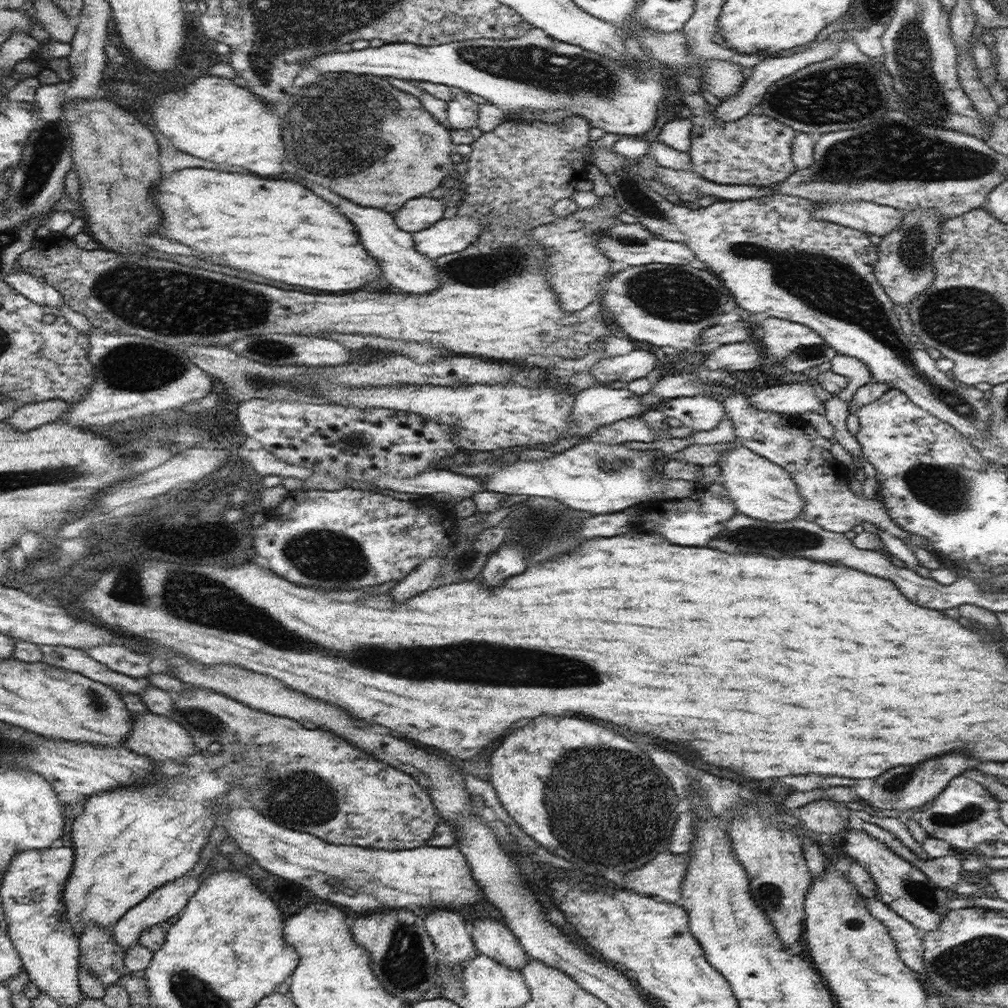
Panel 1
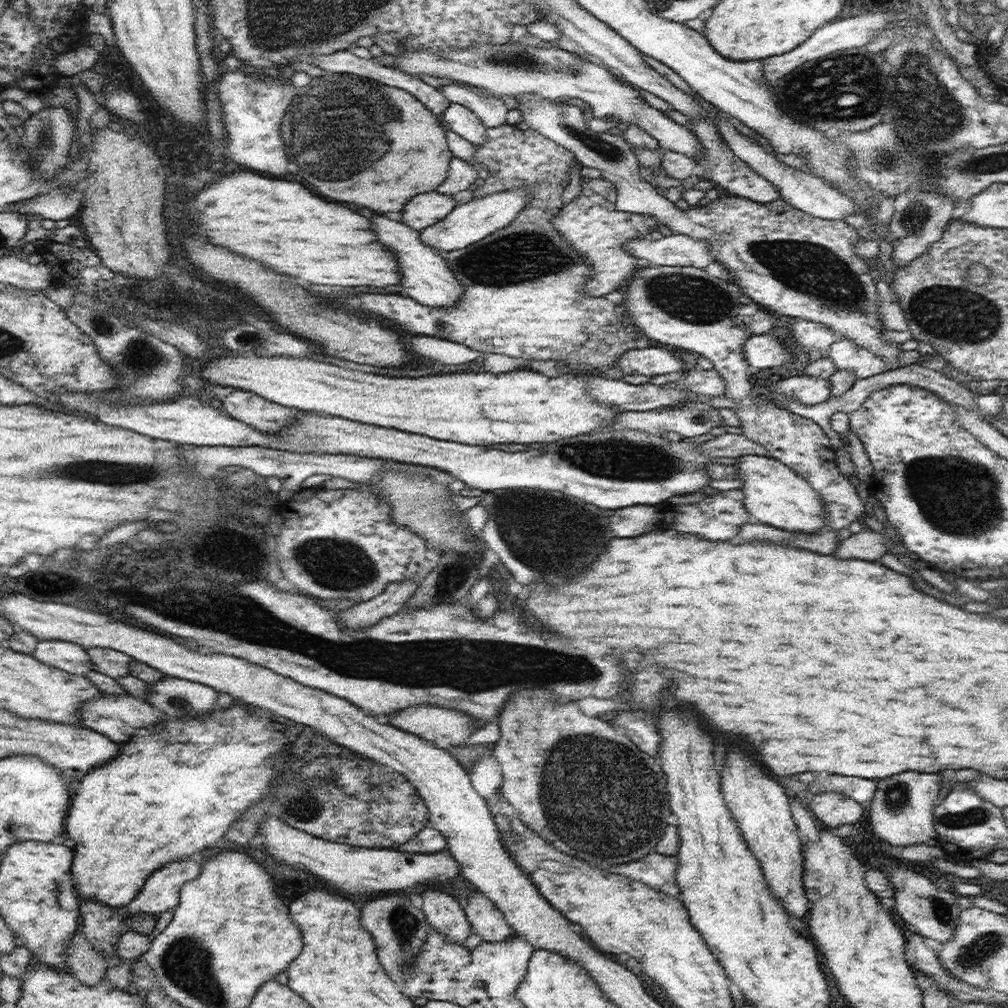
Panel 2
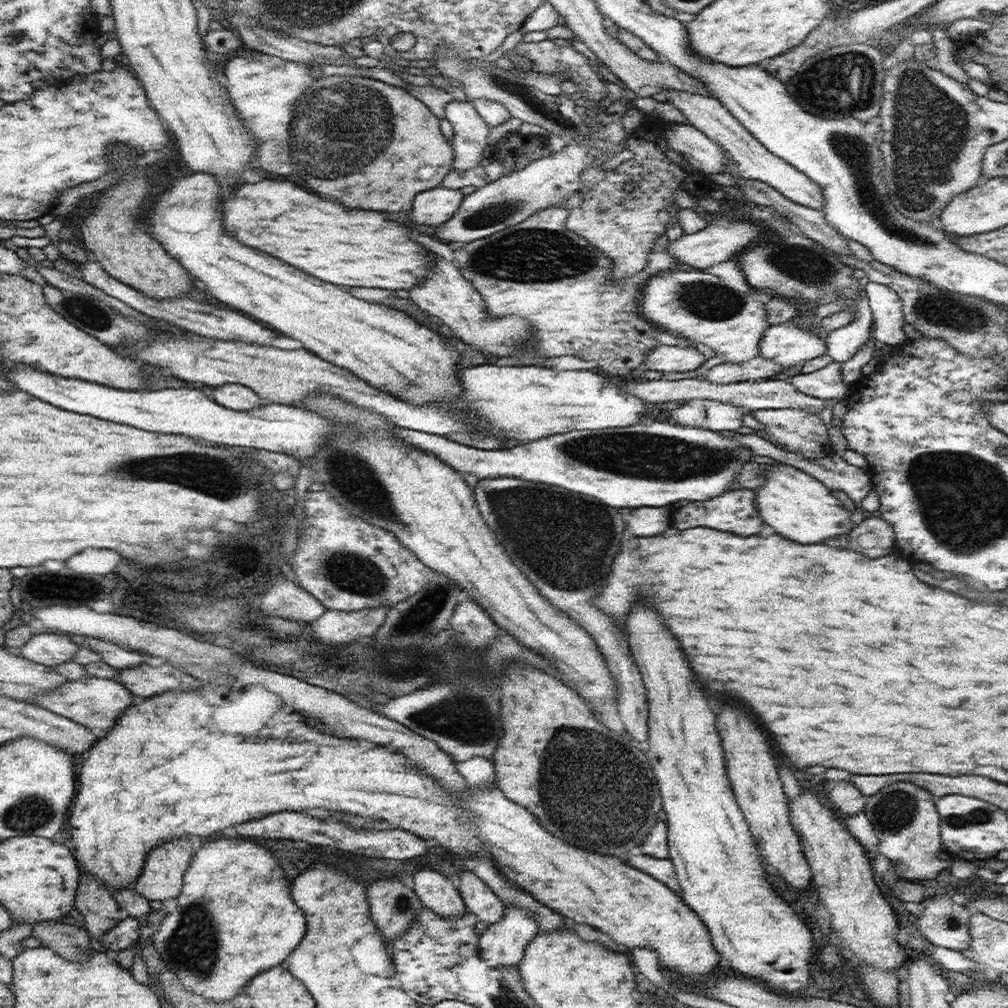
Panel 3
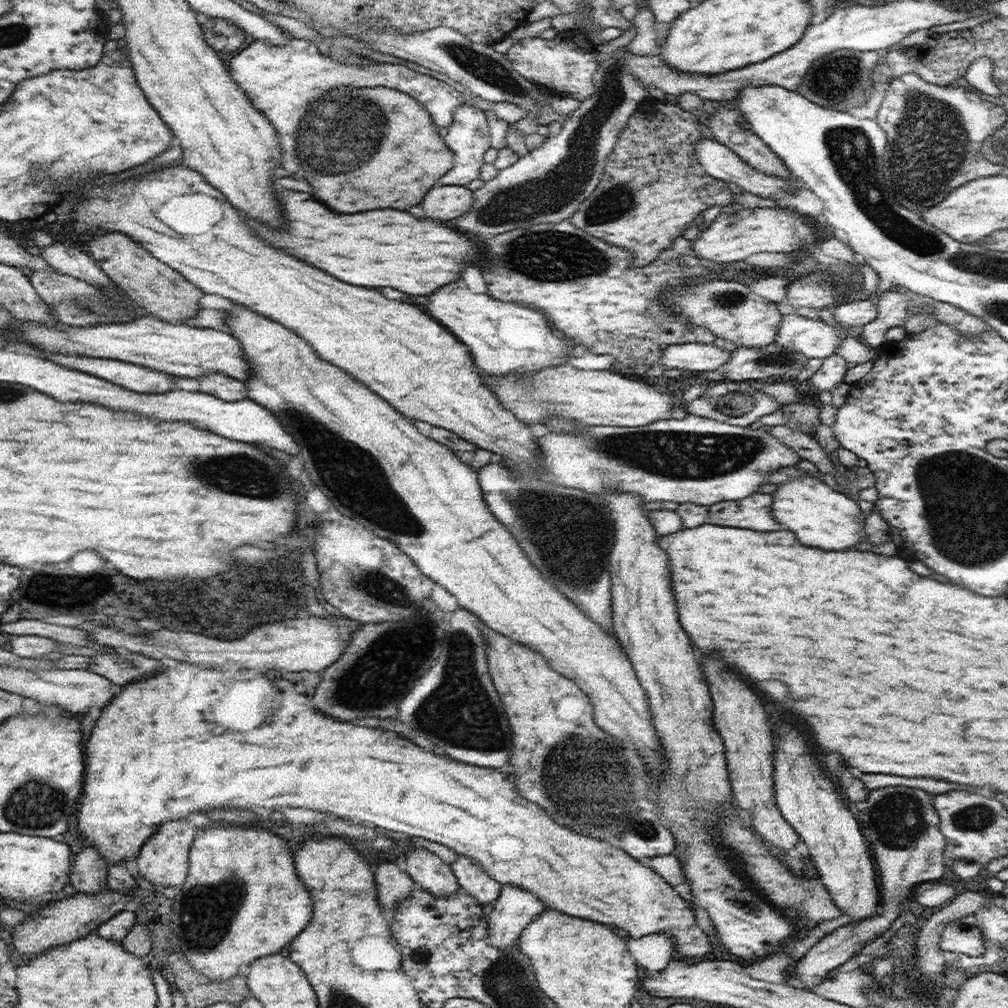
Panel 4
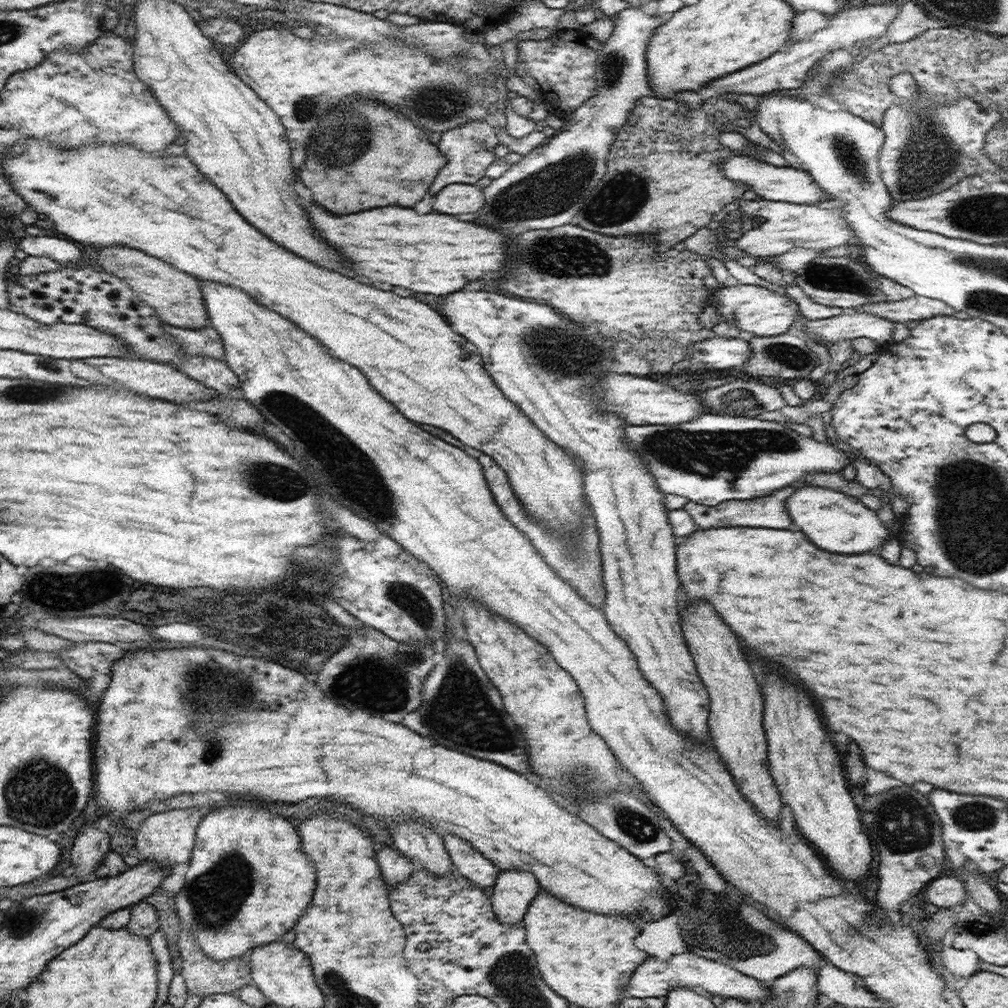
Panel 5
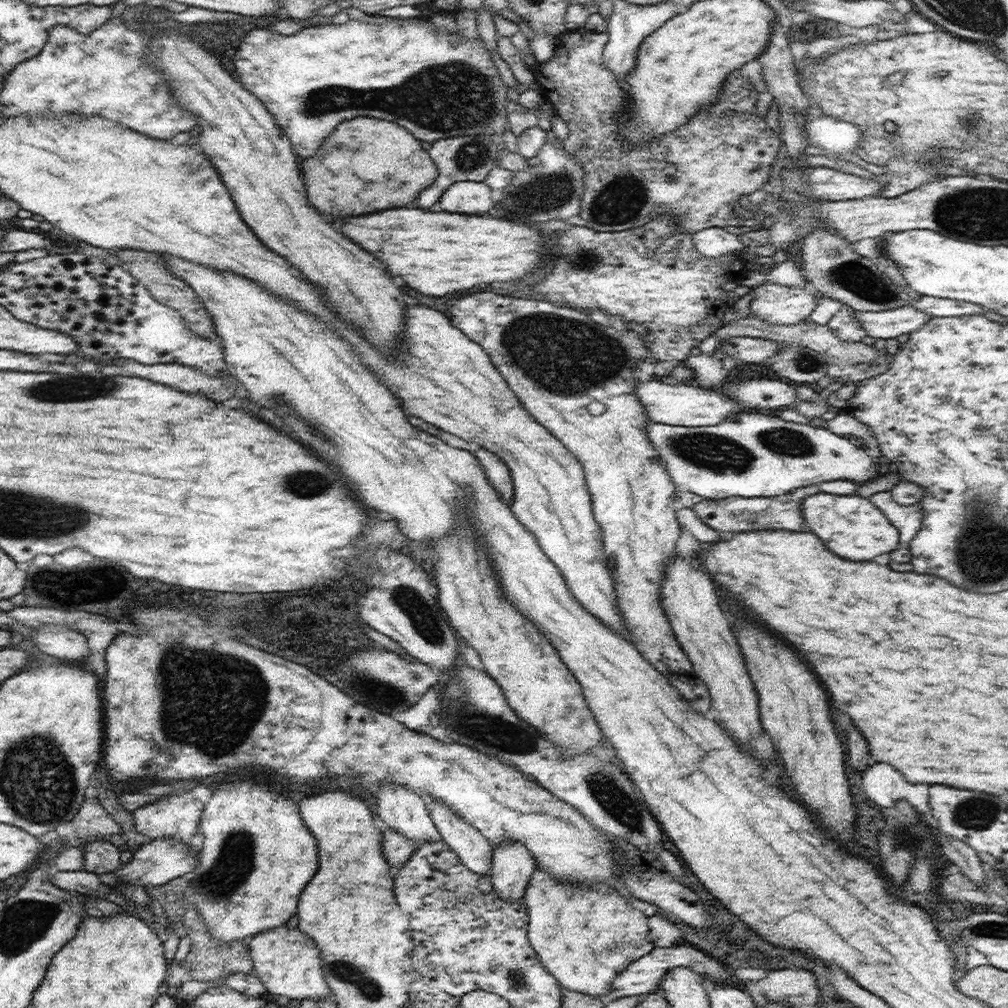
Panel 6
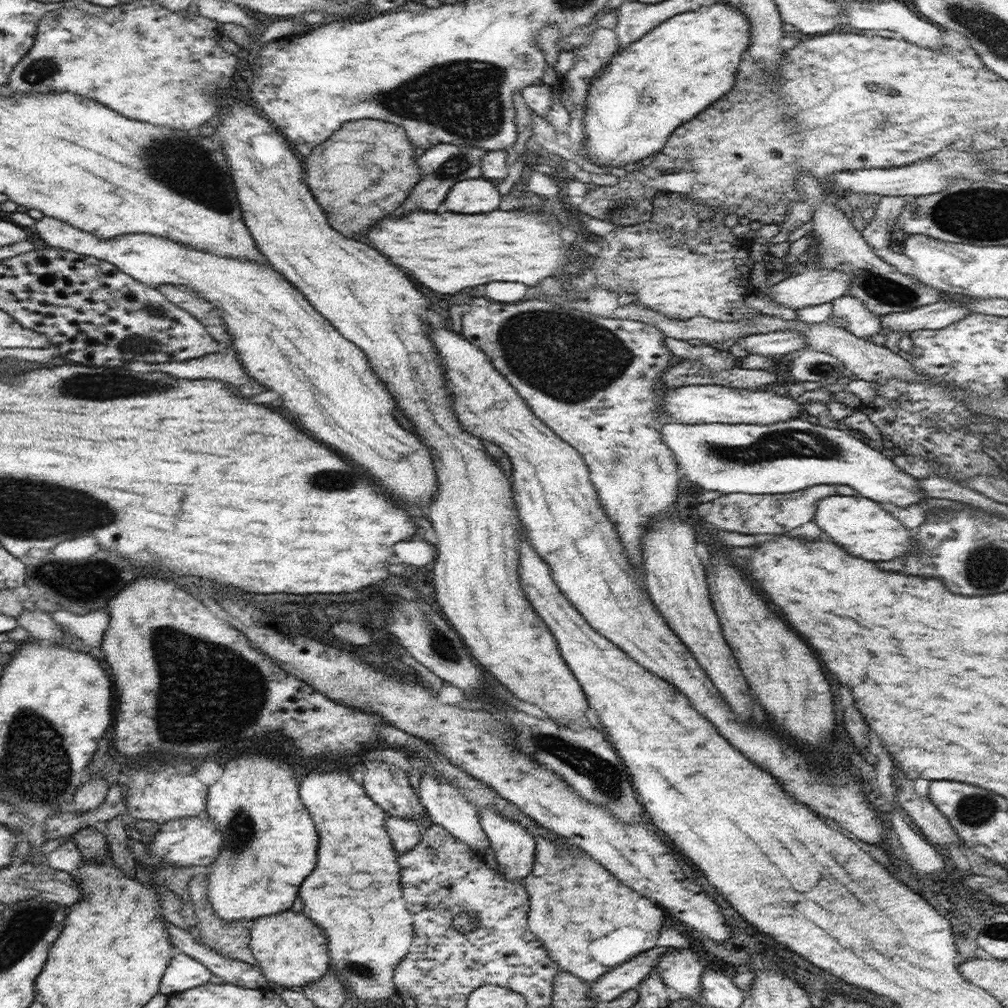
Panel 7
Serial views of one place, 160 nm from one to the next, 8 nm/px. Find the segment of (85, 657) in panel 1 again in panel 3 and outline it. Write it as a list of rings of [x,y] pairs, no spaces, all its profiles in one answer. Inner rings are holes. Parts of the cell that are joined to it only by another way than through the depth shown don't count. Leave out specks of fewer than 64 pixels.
[[[42,632],[33,635],[17,652],[46,666],[58,666],[72,661],[78,649],[79,646],[68,635]]]

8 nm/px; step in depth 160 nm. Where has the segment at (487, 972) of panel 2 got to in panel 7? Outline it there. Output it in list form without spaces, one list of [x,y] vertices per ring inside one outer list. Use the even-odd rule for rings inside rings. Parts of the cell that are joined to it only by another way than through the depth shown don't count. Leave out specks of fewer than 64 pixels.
[[[493,808],[477,809],[479,824],[482,825],[484,832],[489,838],[489,848],[494,867],[505,876],[506,880],[523,880],[533,869],[535,859],[535,837],[526,828],[518,825],[514,819],[504,817]]]

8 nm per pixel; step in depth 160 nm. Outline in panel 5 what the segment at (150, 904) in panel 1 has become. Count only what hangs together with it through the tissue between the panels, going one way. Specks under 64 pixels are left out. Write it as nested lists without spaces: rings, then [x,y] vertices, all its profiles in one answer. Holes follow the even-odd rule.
[[[197,807],[179,808],[166,813],[158,813],[148,816],[139,829],[136,830],[136,851],[140,858],[153,860],[159,866],[167,866],[170,872],[174,867],[189,862],[192,859],[195,845],[196,831],[202,821],[204,812]]]

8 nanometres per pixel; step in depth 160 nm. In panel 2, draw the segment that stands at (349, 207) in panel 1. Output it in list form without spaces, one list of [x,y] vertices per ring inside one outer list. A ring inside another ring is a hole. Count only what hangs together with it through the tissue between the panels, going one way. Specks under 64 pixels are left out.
[[[372,216],[370,220],[372,220],[372,226],[378,234],[378,240],[384,242],[398,258],[398,264],[402,270],[400,284],[410,298],[418,300],[424,306],[452,306],[460,300],[463,293],[462,283],[454,278],[454,274],[448,268],[448,263],[436,250],[432,250],[430,246],[420,242],[420,238],[418,238],[420,232],[408,228],[402,222],[390,220],[386,216]]]

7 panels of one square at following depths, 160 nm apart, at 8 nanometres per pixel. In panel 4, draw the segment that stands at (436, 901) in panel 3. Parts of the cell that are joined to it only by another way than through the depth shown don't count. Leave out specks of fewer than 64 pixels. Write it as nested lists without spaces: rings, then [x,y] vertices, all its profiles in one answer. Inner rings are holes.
[[[424,847],[412,849],[401,864],[418,886],[434,896],[450,896],[461,888],[451,865]]]

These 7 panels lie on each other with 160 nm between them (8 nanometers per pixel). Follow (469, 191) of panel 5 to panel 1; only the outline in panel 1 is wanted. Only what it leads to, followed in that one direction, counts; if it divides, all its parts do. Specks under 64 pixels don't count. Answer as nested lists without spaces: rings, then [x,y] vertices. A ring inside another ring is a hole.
[[[414,198],[402,206],[396,214],[396,224],[400,230],[418,232],[442,220],[446,205],[436,198]]]

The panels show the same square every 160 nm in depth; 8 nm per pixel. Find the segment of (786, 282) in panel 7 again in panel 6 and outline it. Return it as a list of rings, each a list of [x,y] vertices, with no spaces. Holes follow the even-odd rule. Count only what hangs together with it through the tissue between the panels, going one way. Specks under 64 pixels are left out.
[[[807,282],[788,285],[764,283],[754,288],[750,312],[752,316],[772,324],[798,324],[802,320],[809,319],[820,297],[822,297],[821,294]]]

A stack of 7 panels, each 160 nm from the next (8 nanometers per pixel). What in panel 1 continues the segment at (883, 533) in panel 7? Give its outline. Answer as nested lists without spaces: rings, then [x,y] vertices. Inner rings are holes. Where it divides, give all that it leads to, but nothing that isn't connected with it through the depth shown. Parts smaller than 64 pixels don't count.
[[[744,445],[726,449],[717,465],[721,470],[721,484],[738,512],[751,519],[768,522],[788,522],[802,516],[805,500],[798,492],[794,479],[782,466],[752,452]]]

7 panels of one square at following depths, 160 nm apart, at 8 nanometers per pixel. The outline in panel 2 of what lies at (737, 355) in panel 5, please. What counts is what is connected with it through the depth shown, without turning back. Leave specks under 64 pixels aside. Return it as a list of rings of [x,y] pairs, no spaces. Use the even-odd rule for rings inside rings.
[[[642,348],[642,350],[627,350],[622,358],[617,360],[617,369],[625,374],[643,374],[656,376],[680,371],[682,360],[678,359],[670,350],[665,348]]]

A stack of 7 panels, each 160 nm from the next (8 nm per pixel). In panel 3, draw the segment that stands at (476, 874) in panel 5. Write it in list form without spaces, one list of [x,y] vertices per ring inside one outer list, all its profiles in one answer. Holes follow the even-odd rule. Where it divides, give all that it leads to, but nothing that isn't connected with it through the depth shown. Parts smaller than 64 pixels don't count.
[[[467,869],[458,874],[460,877],[459,894],[466,905],[467,912],[476,915],[478,921],[494,924],[505,913],[505,904],[494,891],[472,870]]]

